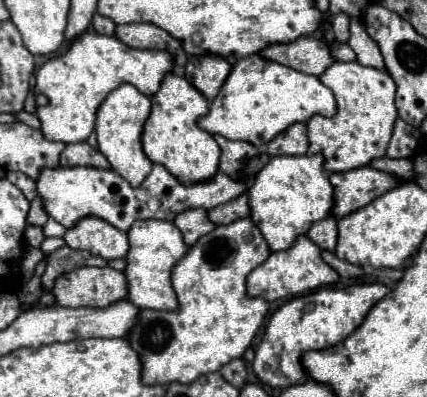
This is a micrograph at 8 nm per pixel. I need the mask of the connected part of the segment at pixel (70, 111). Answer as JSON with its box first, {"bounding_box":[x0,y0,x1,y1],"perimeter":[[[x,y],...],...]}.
{"bounding_box":[33,32,173,142],"perimeter":[[[85,32],[77,36],[65,54],[47,60],[37,70],[37,84],[33,88],[35,96],[47,96],[47,106],[37,106],[37,118],[41,122],[41,132],[47,140],[59,142],[83,142],[95,128],[95,112],[105,96],[121,84],[133,84],[145,96],[153,96],[167,72],[171,72],[173,62],[169,54],[159,50],[135,50],[117,40],[115,36],[101,36],[95,32]]]}

